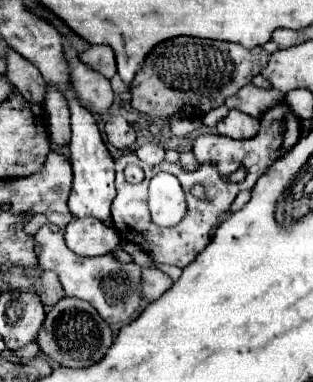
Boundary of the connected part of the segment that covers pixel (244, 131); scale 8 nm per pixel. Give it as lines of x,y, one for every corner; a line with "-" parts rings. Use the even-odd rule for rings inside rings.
230,110
230,114
216,124
216,130
222,136
248,140
248,138
254,138
258,134
258,126
260,126
258,118
252,118
248,114
238,112
238,110

